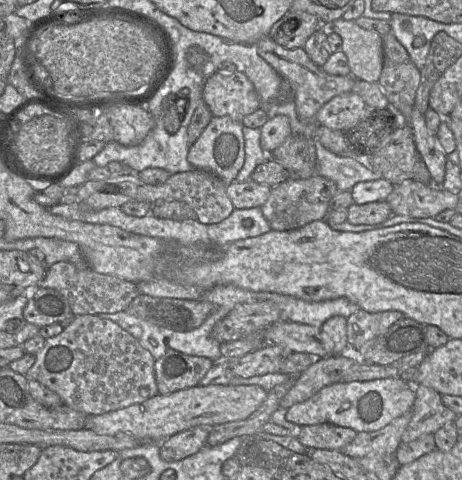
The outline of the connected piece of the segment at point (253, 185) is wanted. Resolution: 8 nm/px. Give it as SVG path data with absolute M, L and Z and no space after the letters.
M251 179L244 182L231 182L226 192L235 209L261 207L267 200L271 187Z

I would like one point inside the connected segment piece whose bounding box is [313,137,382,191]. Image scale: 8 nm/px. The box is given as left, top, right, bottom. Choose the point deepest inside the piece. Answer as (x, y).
(345, 172)

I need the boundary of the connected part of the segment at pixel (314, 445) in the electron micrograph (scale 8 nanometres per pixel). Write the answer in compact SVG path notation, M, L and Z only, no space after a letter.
M330 423L301 426L297 439L307 449L328 449L341 451L353 441L357 433L346 427Z

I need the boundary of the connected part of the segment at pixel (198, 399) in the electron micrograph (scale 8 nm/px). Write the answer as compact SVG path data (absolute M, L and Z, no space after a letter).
M196 385L170 394L156 396L125 408L87 416L85 428L100 435L126 433L140 443L161 442L196 426L213 427L245 420L264 402L268 391L257 385Z

